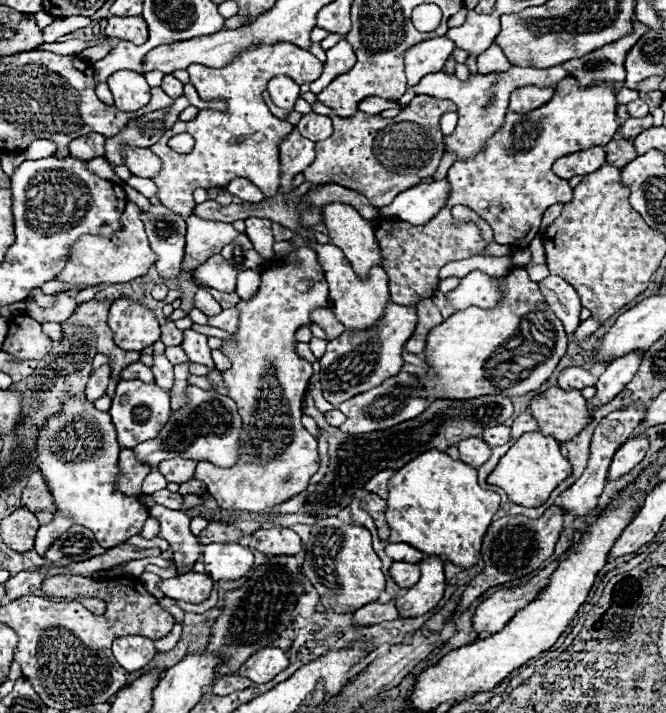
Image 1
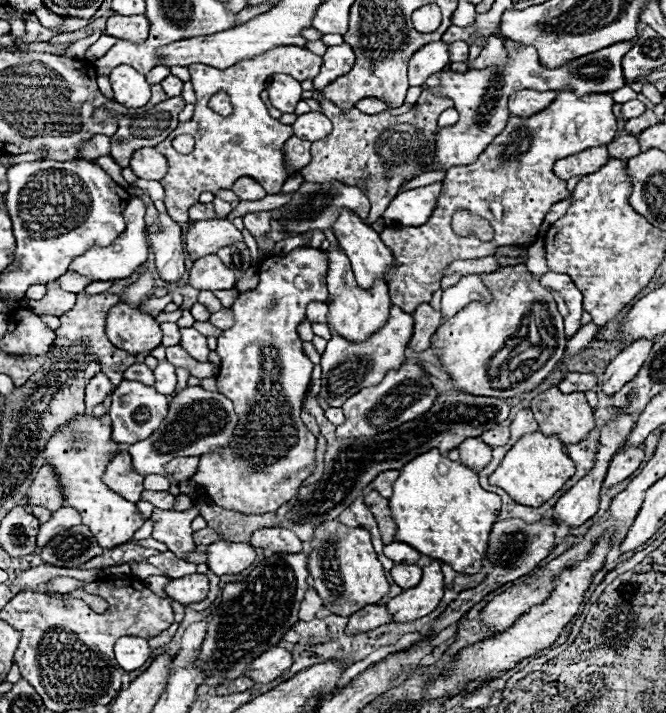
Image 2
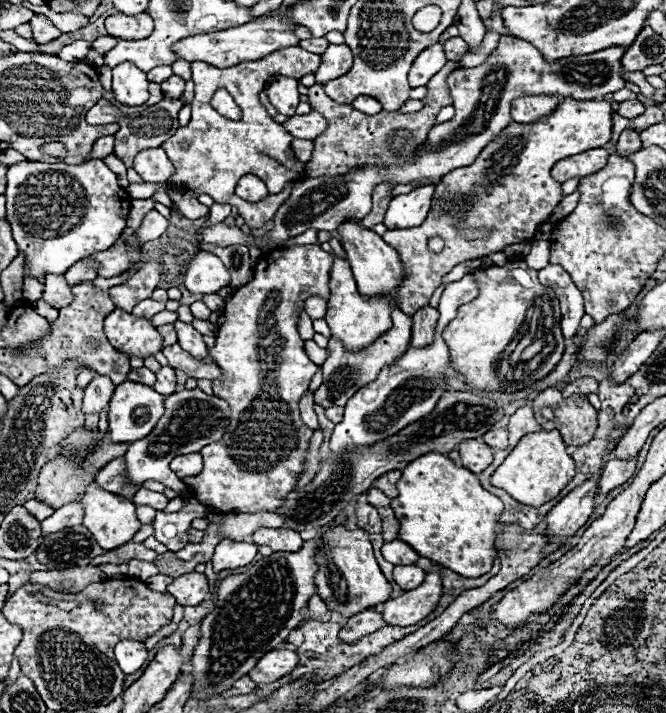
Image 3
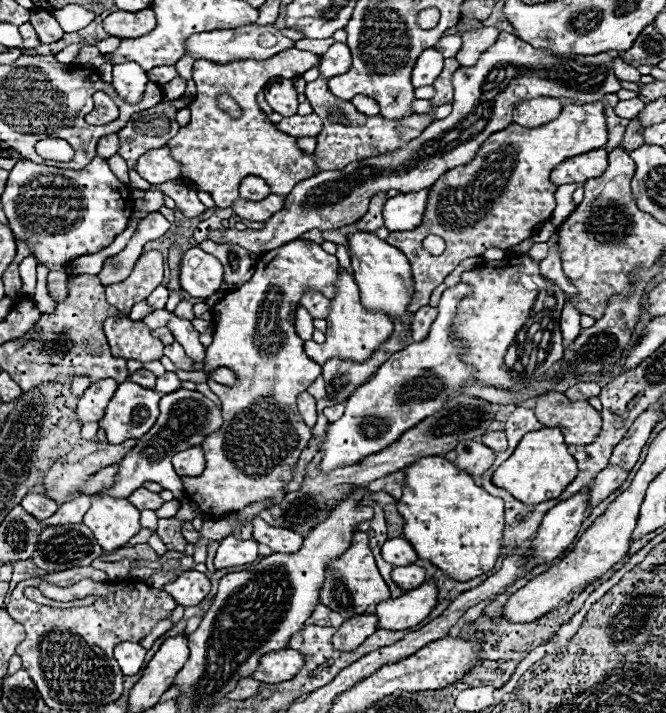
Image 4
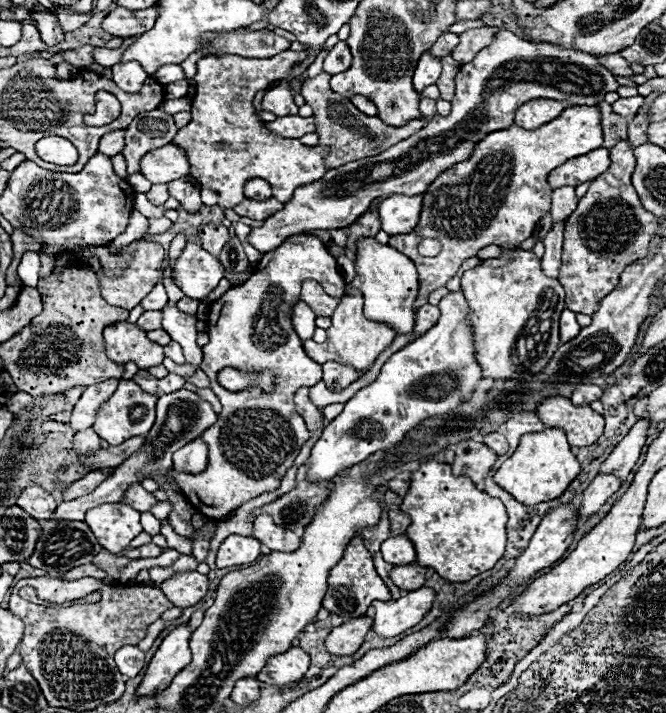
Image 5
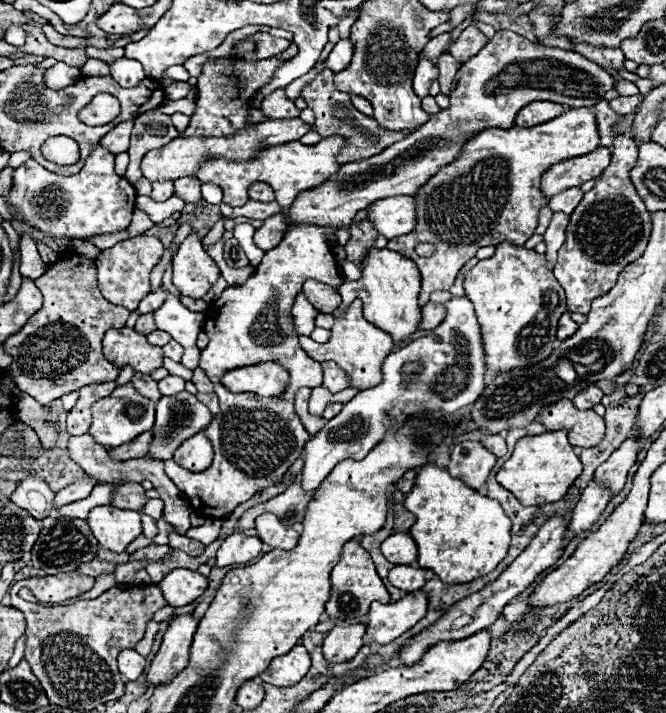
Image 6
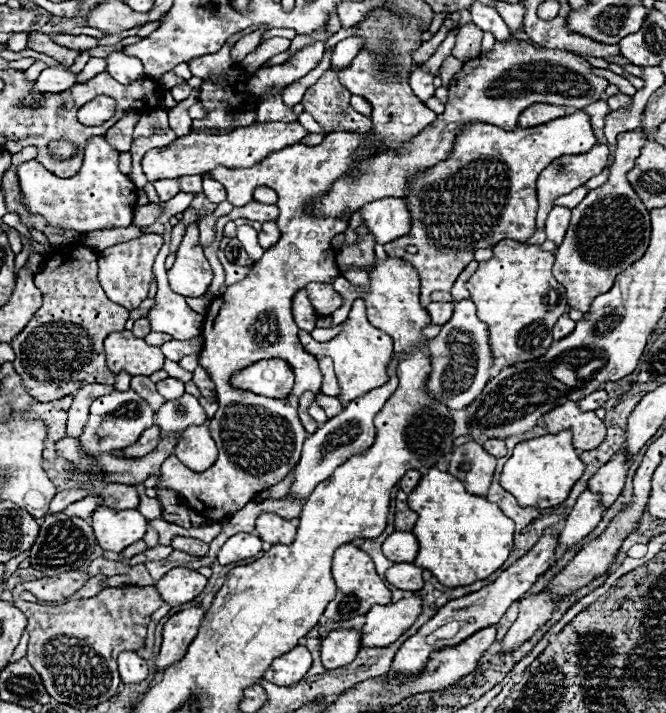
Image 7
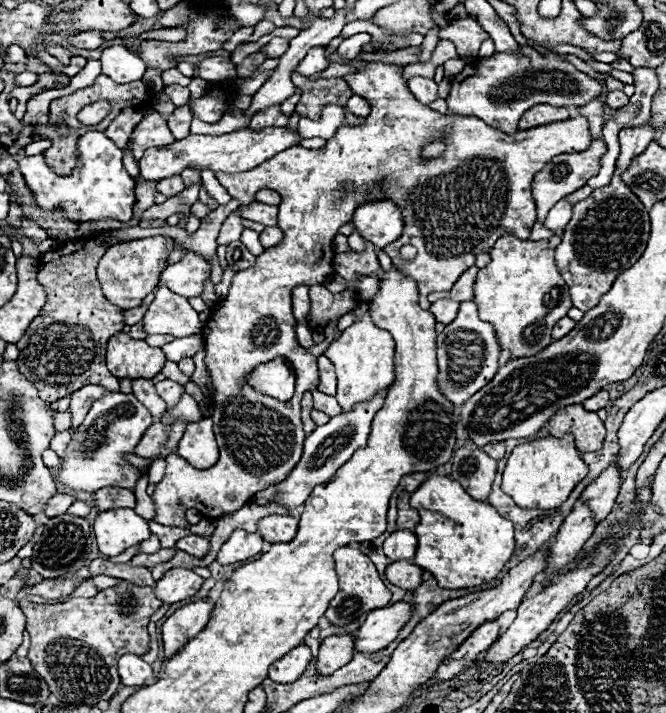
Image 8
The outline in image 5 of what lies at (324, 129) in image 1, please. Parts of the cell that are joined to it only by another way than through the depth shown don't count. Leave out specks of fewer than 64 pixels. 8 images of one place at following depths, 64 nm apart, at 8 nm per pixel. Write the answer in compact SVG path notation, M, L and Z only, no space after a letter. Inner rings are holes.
M290 116L290 118L276 118L274 122L266 124L270 132L282 136L282 138L302 138L304 134L316 132L316 120L302 118L302 116Z

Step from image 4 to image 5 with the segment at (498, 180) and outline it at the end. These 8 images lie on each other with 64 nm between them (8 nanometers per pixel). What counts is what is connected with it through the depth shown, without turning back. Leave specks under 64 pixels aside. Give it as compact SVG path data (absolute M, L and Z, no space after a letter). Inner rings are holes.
M568 106L552 122L524 130L512 124L506 130L490 132L488 138L476 144L470 160L442 172L424 192L422 218L414 232L390 238L388 246L406 254L418 268L420 292L414 310L428 302L428 294L456 274L466 258L476 256L482 248L496 244L504 248L518 248L532 236L538 220L550 212L552 188L548 174L568 158L588 154L604 142L598 106ZM424 238L438 238L442 250L434 258L418 254L418 242Z

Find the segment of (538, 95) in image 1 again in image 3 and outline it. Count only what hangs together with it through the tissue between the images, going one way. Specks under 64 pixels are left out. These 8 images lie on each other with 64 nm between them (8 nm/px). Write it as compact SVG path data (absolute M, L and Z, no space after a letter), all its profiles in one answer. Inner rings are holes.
M520 96L512 100L512 120L516 122L534 122L550 114L558 106L558 96Z

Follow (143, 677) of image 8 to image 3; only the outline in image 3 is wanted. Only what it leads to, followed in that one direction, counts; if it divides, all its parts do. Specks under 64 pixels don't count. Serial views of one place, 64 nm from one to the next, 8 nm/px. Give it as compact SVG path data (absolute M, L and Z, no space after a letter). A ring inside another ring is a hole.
M120 640L114 648L114 654L124 674L136 672L148 658L148 650L140 640Z

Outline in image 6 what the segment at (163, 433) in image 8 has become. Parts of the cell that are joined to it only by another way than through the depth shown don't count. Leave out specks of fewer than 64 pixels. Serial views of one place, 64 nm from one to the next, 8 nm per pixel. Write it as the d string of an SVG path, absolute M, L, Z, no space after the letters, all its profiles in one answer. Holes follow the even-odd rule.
M152 432L140 434L140 436L136 436L132 442L108 450L108 456L110 456L112 460L116 460L116 462L124 462L124 460L130 460L130 458L142 458L142 456L148 452L150 440L152 440Z

